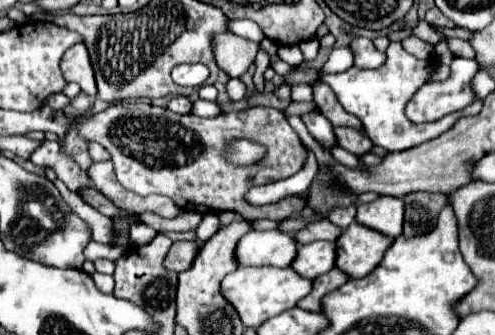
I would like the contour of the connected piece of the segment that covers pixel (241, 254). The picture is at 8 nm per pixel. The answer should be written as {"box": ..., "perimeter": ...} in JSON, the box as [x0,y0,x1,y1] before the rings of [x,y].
{"box":[236,230,296,266],"perimeter":[[[268,230],[248,232],[236,246],[236,262],[240,266],[290,266],[296,258],[296,240],[290,234]]]}

